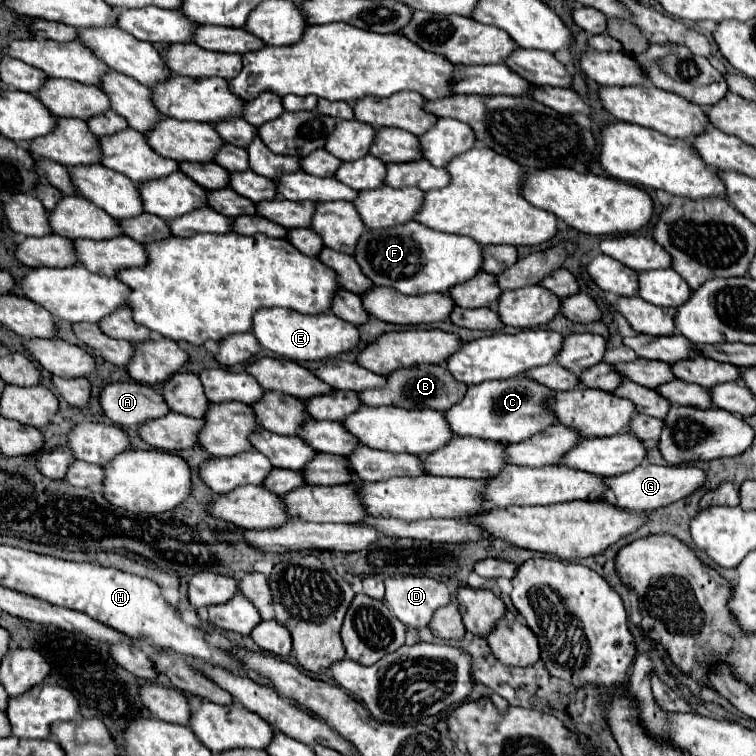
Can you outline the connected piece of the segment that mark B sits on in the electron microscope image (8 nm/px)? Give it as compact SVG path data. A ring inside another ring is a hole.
M418 364L408 368L398 368L386 374L386 386L374 388L374 390L362 390L358 392L358 398L366 406L396 406L404 410L420 410L420 408L432 408L438 412L444 412L446 408L452 408L462 400L466 394L466 384L458 384L450 372L446 372L444 366L436 364Z

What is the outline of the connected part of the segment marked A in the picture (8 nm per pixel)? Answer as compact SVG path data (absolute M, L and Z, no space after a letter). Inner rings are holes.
M140 382L108 384L100 392L100 408L120 428L136 428L140 420L152 420L168 412L162 394Z

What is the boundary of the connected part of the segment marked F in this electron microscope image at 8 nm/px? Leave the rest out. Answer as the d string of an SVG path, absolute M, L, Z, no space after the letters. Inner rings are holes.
M410 220L408 224L396 224L392 228L366 230L358 238L352 258L374 286L392 286L402 294L426 294L446 292L480 272L482 248L466 236L430 230Z

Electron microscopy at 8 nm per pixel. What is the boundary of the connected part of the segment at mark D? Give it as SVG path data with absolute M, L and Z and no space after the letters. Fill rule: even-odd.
M428 576L388 578L384 584L384 602L400 622L412 628L428 626L434 610L450 602L448 588Z

